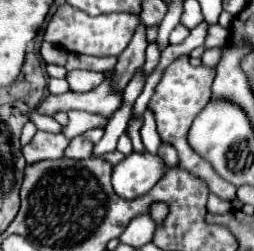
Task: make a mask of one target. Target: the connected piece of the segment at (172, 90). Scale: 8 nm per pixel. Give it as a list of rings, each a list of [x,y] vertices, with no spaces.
[[[182,56],[182,58],[174,60],[166,68],[160,84],[156,86],[156,94],[152,96],[148,108],[152,108],[152,112],[156,116],[156,128],[158,128],[158,134],[162,138],[162,142],[172,144],[178,150],[178,154],[180,154],[180,168],[194,170],[196,174],[200,174],[200,178],[204,178],[204,182],[208,182],[210,192],[214,192],[222,200],[232,200],[236,196],[237,189],[230,182],[224,182],[224,178],[220,178],[216,174],[212,164],[208,164],[208,160],[204,162],[202,156],[196,156],[192,152],[190,144],[188,144],[188,130],[192,126],[194,116],[204,108],[204,104],[208,104],[210,101],[214,76],[216,76],[214,68],[204,68],[204,66],[196,66],[194,68],[194,66],[190,66],[188,56]]]

